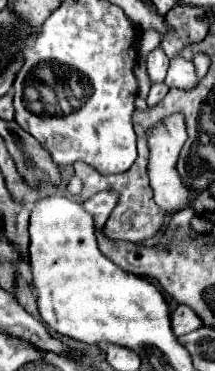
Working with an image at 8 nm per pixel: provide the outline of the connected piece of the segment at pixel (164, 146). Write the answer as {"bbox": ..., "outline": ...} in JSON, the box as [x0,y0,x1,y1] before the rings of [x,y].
{"bbox":[148,115,188,211],"outline":[[[172,115],[170,119],[164,119],[164,123],[160,127],[154,127],[150,131],[150,165],[148,165],[148,175],[150,175],[150,185],[154,189],[154,199],[160,207],[168,209],[168,211],[176,211],[178,207],[186,207],[186,199],[188,199],[188,189],[182,185],[178,173],[176,173],[176,159],[180,153],[180,147],[186,139],[186,127],[184,127],[184,119],[182,115]]]}

